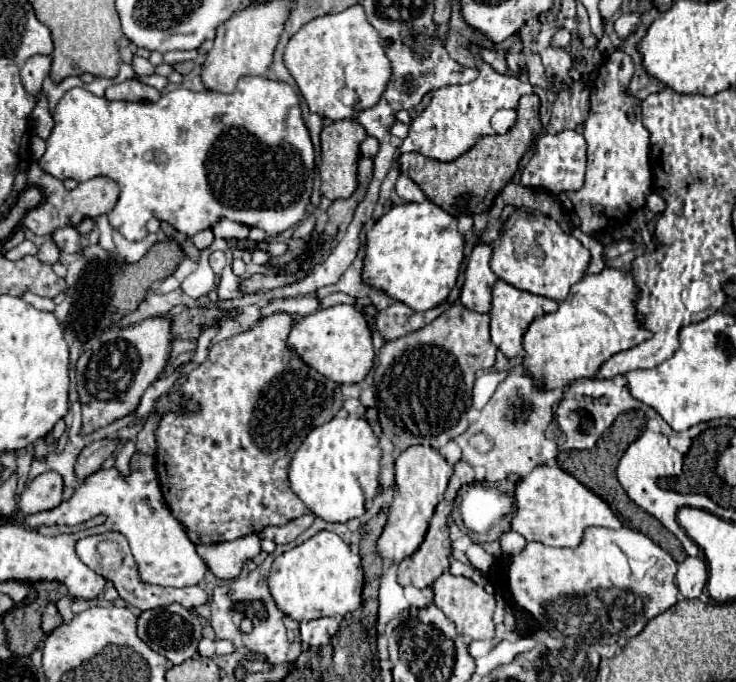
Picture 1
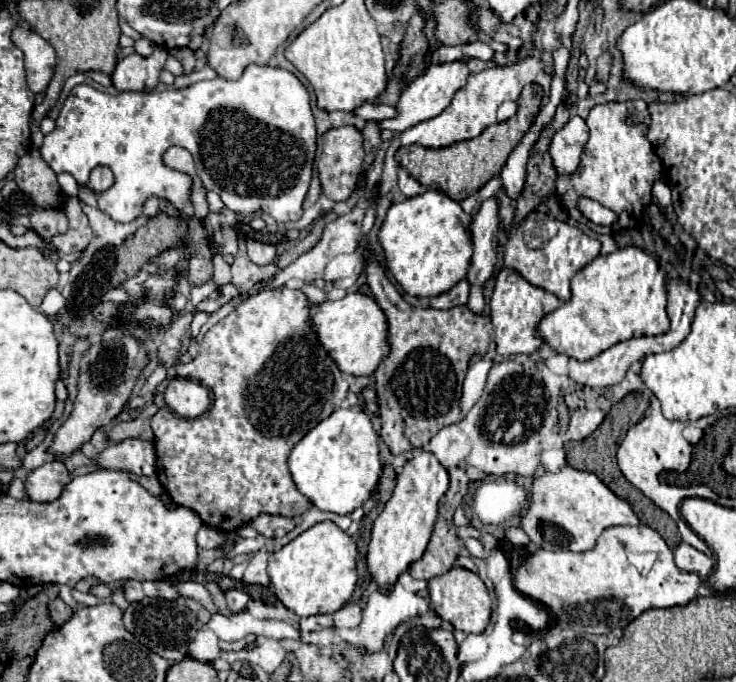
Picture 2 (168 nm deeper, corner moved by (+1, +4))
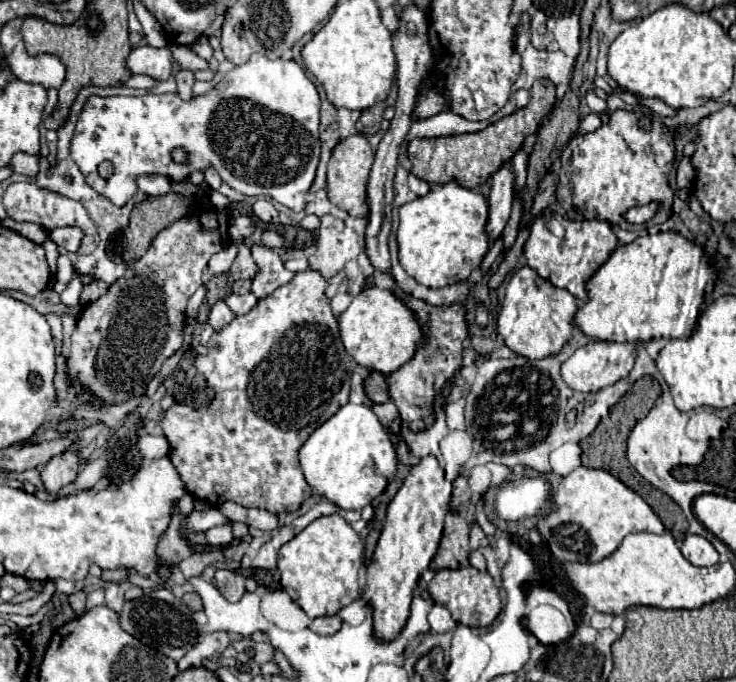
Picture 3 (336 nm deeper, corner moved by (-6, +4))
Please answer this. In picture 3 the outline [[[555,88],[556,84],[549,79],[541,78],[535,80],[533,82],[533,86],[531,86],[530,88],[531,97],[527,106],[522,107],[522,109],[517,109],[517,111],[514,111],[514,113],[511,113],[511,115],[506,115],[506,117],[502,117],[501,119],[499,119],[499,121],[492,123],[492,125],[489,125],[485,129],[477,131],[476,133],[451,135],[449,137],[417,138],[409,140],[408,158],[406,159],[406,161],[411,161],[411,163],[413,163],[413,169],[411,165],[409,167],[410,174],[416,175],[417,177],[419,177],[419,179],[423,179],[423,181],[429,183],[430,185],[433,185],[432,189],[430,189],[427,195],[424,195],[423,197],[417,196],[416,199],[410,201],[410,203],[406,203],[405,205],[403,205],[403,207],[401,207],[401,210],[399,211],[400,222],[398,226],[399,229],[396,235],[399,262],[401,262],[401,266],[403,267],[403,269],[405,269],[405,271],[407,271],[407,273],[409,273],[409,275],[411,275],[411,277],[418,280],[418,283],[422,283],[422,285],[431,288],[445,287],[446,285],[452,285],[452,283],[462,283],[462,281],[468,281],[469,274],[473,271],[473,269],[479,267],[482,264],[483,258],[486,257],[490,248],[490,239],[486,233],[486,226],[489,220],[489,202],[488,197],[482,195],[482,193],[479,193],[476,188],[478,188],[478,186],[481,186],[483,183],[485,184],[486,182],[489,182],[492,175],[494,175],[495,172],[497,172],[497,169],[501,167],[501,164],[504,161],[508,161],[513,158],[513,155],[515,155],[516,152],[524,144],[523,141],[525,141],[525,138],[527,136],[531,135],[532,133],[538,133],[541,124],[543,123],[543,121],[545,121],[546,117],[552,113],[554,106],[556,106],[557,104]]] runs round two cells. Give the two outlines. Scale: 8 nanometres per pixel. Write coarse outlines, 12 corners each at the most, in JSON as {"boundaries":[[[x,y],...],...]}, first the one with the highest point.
{"boundaries":[[[556,84],[476,133],[409,140],[410,174],[476,190],[538,133]],[[457,181],[399,211],[398,257],[439,288],[490,248],[488,197]]]}

